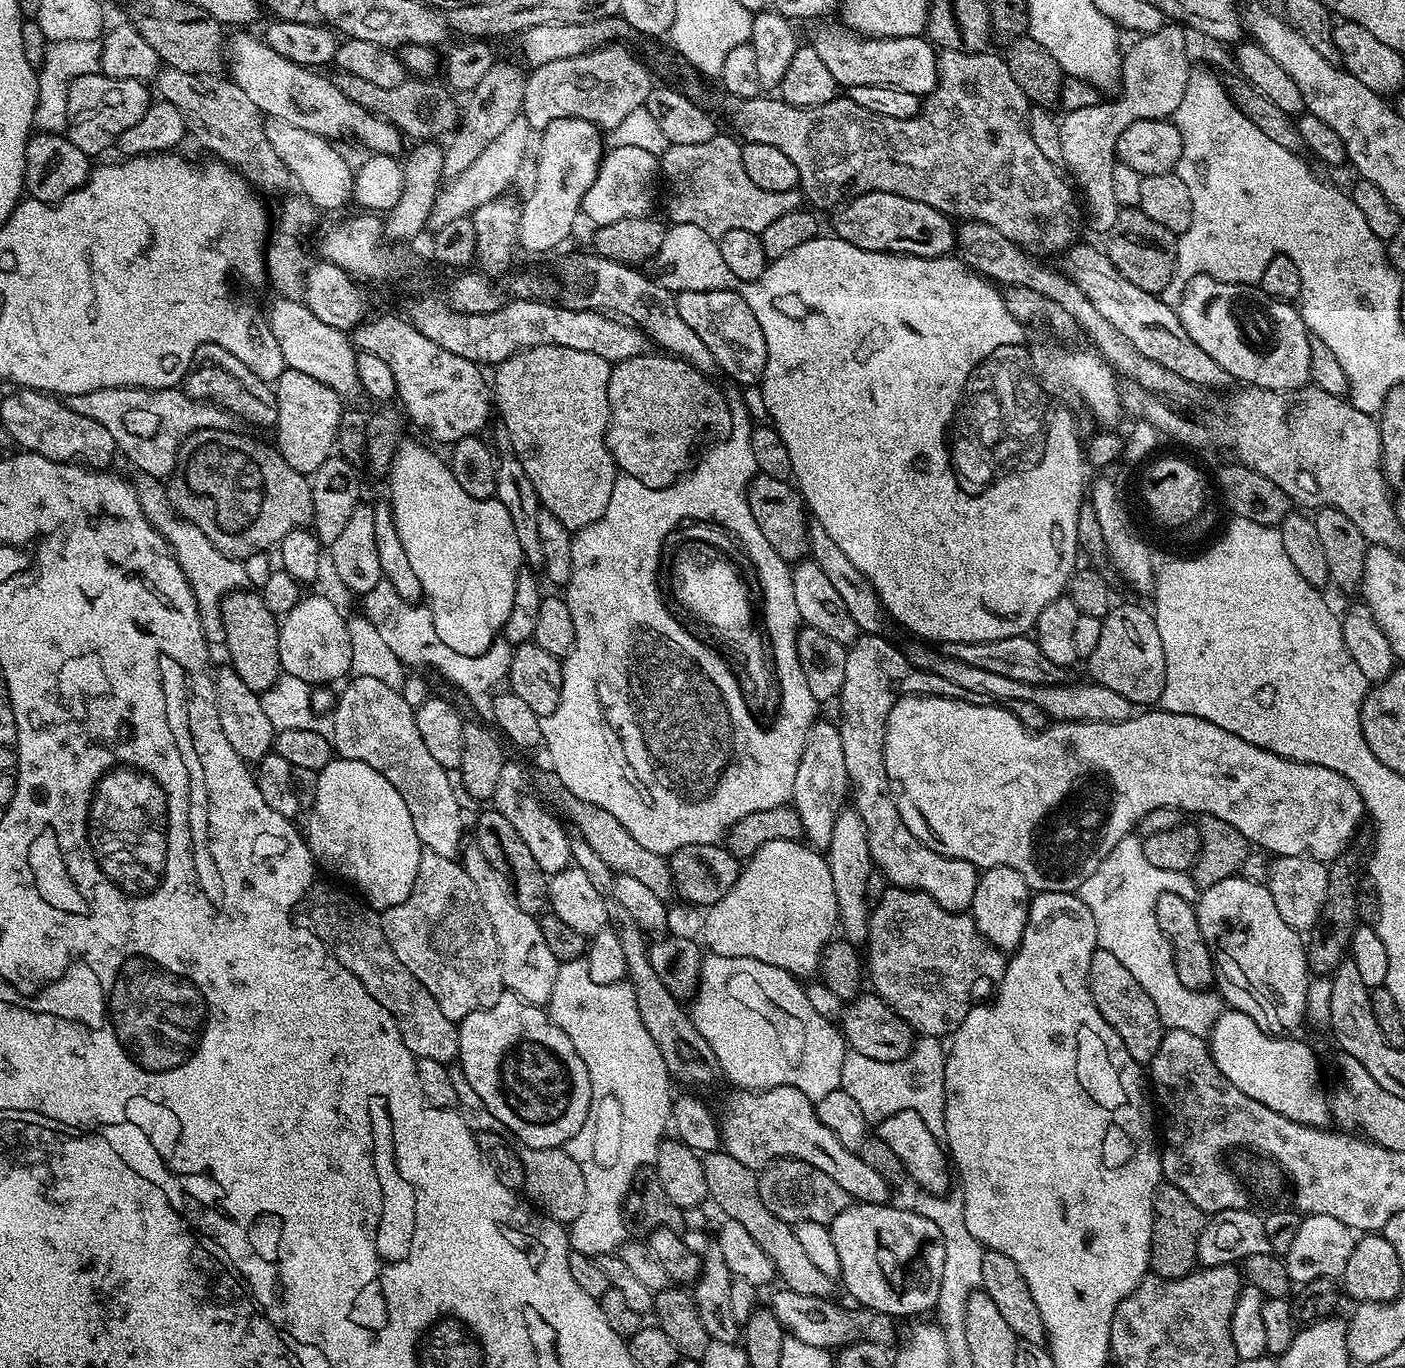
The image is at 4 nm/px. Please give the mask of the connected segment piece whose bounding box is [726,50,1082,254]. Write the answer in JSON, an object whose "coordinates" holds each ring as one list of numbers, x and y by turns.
{"coordinates":[[944,50,939,53,936,69,936,89,923,97,919,114,912,118,882,118,882,114,862,110,858,102,844,94,809,108,795,108,779,98,767,100,764,94,754,98,728,96,728,116,740,131,741,141,778,146,794,162,803,195,807,203,809,200,817,204,812,205,817,209,835,209,861,192,893,192,902,198,926,202,926,206,934,206,934,210,949,218,960,216,961,221,986,222,1032,254,1060,254,1071,248,1081,239,1081,201,1065,173,1056,172,1054,161,1038,150,1028,129,1028,95,1014,82,1014,74,1010,74,1003,55,995,56,992,50]]}

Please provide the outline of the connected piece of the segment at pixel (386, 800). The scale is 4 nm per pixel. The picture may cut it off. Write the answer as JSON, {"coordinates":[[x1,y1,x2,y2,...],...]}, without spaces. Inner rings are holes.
{"coordinates":[[333,758,318,773,316,813,308,820,308,832,306,828,315,863,345,876,377,910,406,902,414,890,422,845,402,794,381,772,357,760]]}

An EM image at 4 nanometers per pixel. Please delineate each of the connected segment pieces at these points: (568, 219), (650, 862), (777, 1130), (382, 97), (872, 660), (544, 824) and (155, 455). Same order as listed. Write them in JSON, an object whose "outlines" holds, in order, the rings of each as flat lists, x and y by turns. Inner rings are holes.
{"outlines":[[[555,119,538,138,538,162,534,190,521,205,519,247,540,254,558,247,572,232,580,216,582,200,599,172,605,146,601,129,586,119]],[[572,802,568,812,576,823,576,832,594,848,595,853,606,862,606,866,612,868,616,874,623,874,630,878,638,878,647,889,661,898,667,897,668,891,674,888,674,872,663,855,658,852,646,850,644,846,638,846,634,838,618,822,616,818,606,810,594,808,587,804]],[[768,1088,765,1092,751,1090,733,1091,725,1106,726,1116,720,1116,720,1139,723,1151,730,1153,742,1166,763,1170,777,1160,801,1160,822,1170,846,1190,853,1201,862,1204,889,1203,889,1181,878,1174,878,1170,866,1166,853,1149,842,1146,834,1134,818,1117,813,1101,806,1098,797,1088]],[[340,72,335,81,346,98,350,98,367,112,374,112,383,120,390,121,401,134,405,137,413,136,413,141,416,142,432,142,440,138,436,136,447,137,455,133,462,119,461,105,456,105,457,97,443,83,435,84,435,79,432,78,409,78,402,82,402,86,394,86,394,90,373,86,371,82,365,82,363,78,346,72]],[[864,634,848,648,844,689,838,697,838,731,842,754,846,758,850,796,856,799,856,813,862,822,866,822,872,863,883,872,889,885,925,892,938,902,938,906,951,912,967,913,975,896,976,865,935,852,912,833,902,822,898,806,894,803,894,788,884,765,884,727,888,725,888,715,898,699,896,688,909,684,912,690,940,690,945,687,945,682,931,670,914,668,907,655,899,652,886,637,884,634]],[[506,762,498,774,498,786,494,786,494,794,490,798,495,811,504,815,506,822,518,830,518,838,526,842,530,854,534,854,534,862,542,866,542,870,549,877,557,876,573,863,571,856,571,842,573,837,560,825,560,820,552,812,544,809,542,801,536,797,536,788,528,777,528,772,520,764]],[[103,388,86,394,67,397,67,406,74,414,94,418,114,438,121,457,125,456,141,473,167,478,176,468,180,448,198,430,217,428,229,430,234,417,225,408,206,400,194,400,187,392,175,388]]]}

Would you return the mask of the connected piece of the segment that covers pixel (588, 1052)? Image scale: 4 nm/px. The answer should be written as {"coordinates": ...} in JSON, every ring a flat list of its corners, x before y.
{"coordinates":[[564,962,557,967,554,990,546,1005,549,1018,564,1031,570,1042,574,1042,574,1050,578,1050,578,1058,586,1062,586,1070,590,1074,592,1101,588,1117,578,1134,568,1140,566,1151,582,1170,586,1182,585,1210,570,1224,568,1246,573,1252,593,1258,615,1253,625,1243,624,1216,620,1213,624,1199,632,1188,636,1171,647,1164,648,1167,655,1165,660,1142,670,1128,674,1099,674,1080,667,1072,658,1046,642,1024,634,996,596,996,596,992,598,985,588,976,583,963]]}

